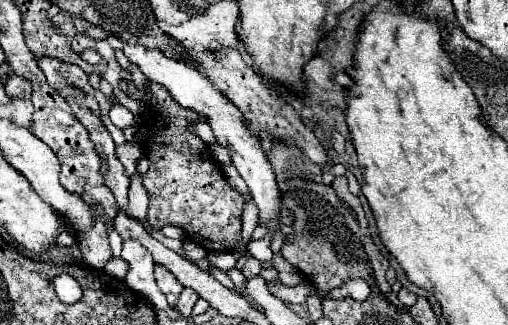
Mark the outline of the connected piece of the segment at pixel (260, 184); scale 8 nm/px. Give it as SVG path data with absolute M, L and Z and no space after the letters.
M124 43L124 55L136 63L142 73L150 79L150 81L156 81L160 85L164 85L168 89L168 93L186 109L194 109L198 113L204 113L208 117L208 123L218 139L220 145L228 147L230 151L230 157L232 157L232 163L236 165L238 173L242 175L242 179L246 181L250 193L252 193L252 199L256 201L258 205L258 219L260 219L260 225L268 229L268 237L270 237L270 249L272 253L280 253L284 243L286 243L286 235L280 233L280 211L282 211L282 193L276 185L276 177L274 177L274 171L262 151L262 147L258 145L258 141L248 133L248 129L244 127L244 117L242 113L200 73L196 71L194 67L190 67L186 61L180 61L180 59L170 59L166 57L162 51L158 49L148 49L148 47L142 47L142 45L132 45L132 43Z

